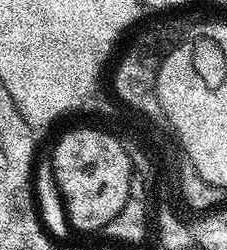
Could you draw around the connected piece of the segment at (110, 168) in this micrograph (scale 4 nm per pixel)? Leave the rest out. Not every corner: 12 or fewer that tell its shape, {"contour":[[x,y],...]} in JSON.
{"contour":[[74,128],[54,144],[54,180],[78,232],[129,203],[122,148]]}

